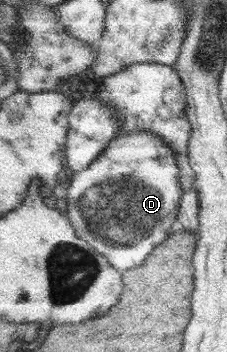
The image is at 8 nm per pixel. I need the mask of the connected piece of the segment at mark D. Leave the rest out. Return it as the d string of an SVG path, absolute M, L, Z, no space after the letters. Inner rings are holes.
M126 133L114 139L104 152L88 167L75 172L67 183L68 207L66 214L80 237L94 246L101 255L118 269L126 271L142 265L165 239L178 229L178 210L183 197L181 168L176 161L176 153L166 141L154 133Z

